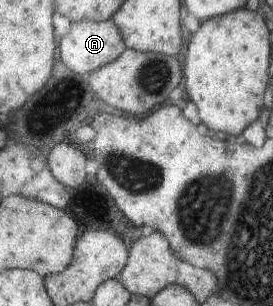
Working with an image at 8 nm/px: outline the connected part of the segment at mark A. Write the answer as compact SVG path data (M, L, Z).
M111 19L103 22L79 21L71 22L71 28L59 41L60 61L74 73L89 74L117 57L125 50L125 43L119 34L119 29Z

